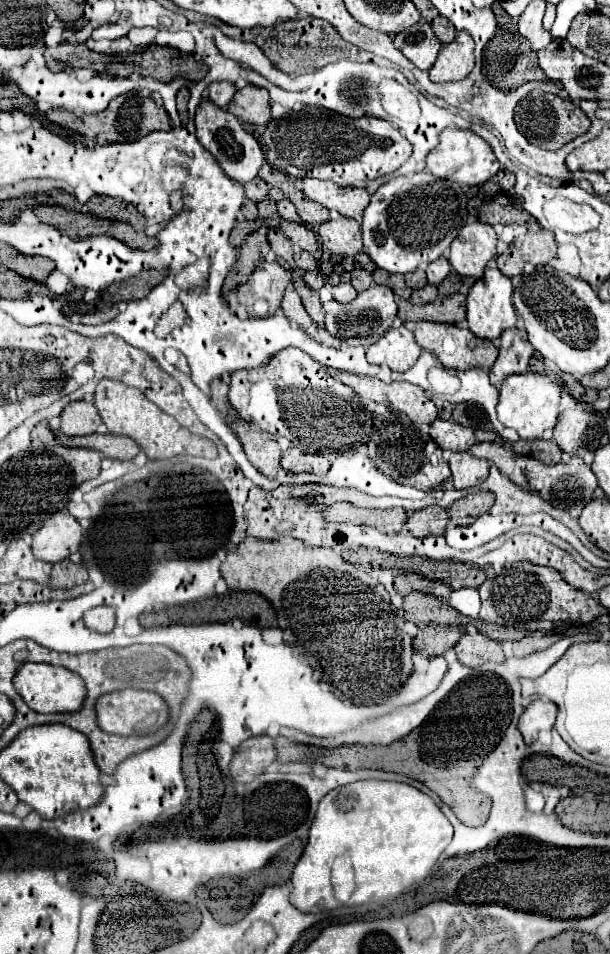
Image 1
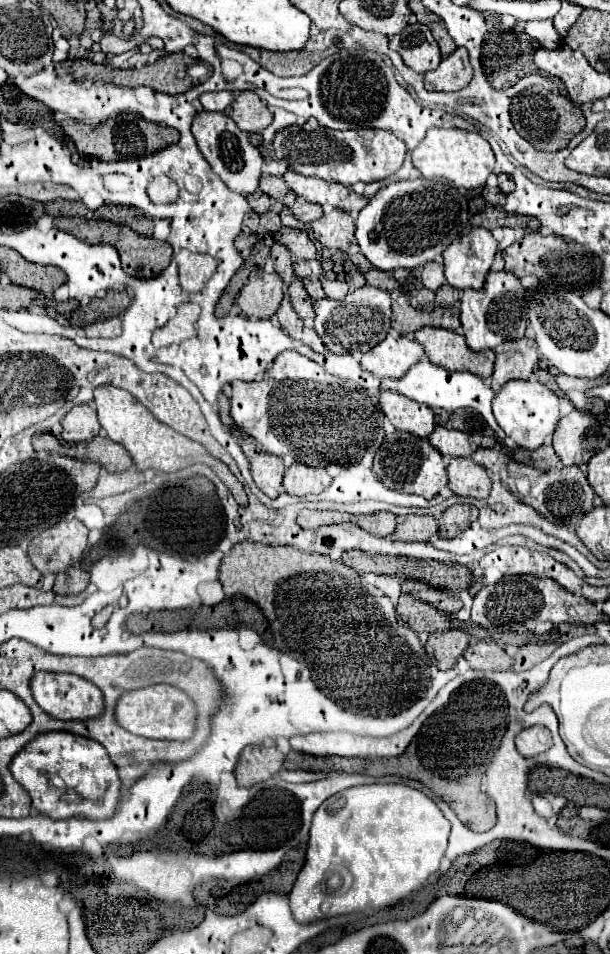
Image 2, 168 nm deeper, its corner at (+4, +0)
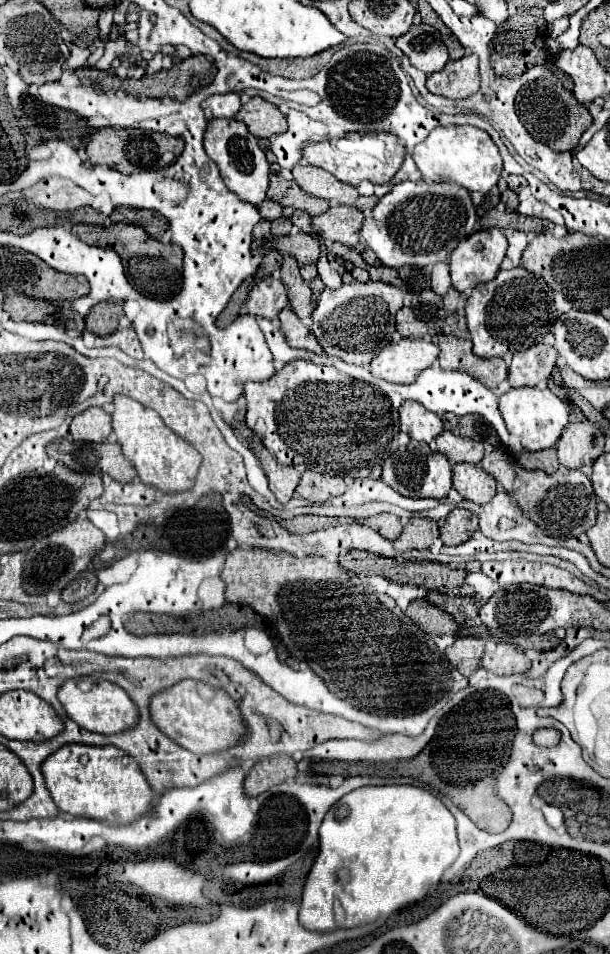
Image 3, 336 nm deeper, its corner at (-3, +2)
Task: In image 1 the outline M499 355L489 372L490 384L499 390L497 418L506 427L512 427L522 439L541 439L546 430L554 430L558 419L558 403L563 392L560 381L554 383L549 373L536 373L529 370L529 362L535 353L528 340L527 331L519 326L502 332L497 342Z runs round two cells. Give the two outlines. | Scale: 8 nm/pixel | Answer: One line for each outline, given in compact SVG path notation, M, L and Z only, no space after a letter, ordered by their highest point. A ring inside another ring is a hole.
M522 326L503 331L497 345L499 355L489 372L489 381L499 390L507 377L528 372L535 350Z
M528 370L527 373L515 374L507 377L499 389L497 404L497 418L506 427L512 427L522 439L541 439L546 430L554 430L558 419L558 403L563 392L560 381L554 383L549 373L536 373Z

